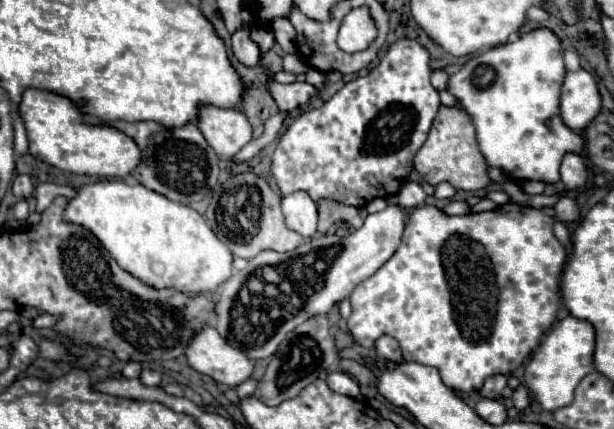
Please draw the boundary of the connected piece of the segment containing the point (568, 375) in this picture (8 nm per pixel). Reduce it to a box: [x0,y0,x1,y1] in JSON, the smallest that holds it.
[525,316,595,410]

